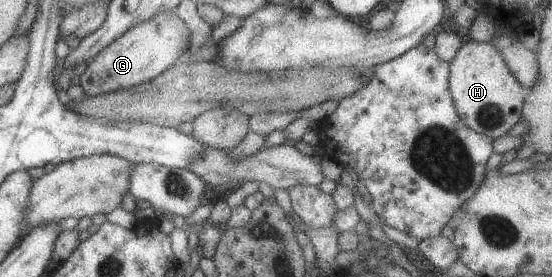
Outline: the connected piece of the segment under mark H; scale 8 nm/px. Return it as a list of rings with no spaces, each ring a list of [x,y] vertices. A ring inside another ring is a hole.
[[[471,40],[458,48],[449,63],[448,86],[460,121],[491,140],[506,135],[520,121],[520,110],[529,92],[514,79],[500,52],[491,43]]]

